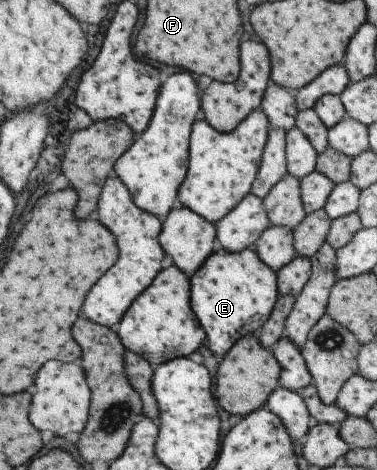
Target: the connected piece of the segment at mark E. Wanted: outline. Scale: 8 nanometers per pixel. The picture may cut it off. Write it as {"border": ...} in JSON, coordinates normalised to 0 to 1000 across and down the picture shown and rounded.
{"border":[[[576,523],[536,564],[512,577],[501,591],[501,647],[525,687],[538,696],[541,732],[565,755],[594,755],[629,721],[687,704],[692,691],[711,679],[737,632],[732,596],[729,577],[682,545],[671,526],[615,538]]]}

